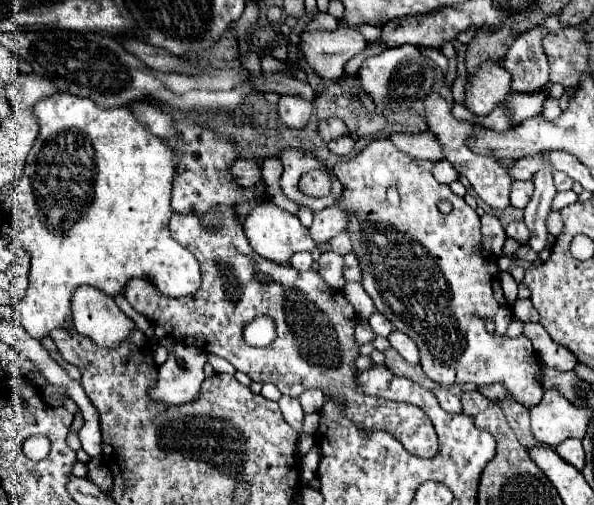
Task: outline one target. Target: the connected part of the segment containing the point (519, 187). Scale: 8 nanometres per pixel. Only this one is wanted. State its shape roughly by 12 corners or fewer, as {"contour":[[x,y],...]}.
{"contour":[[515,180],[511,204],[525,208],[535,190],[533,180]]}

